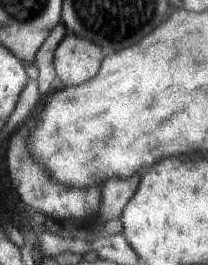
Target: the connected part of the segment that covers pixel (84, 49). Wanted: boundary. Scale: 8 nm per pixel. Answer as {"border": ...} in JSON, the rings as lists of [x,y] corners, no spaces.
{"border":[[[71,32],[56,53],[57,76],[66,87],[83,88],[85,82],[99,76],[106,59],[103,48]]]}

